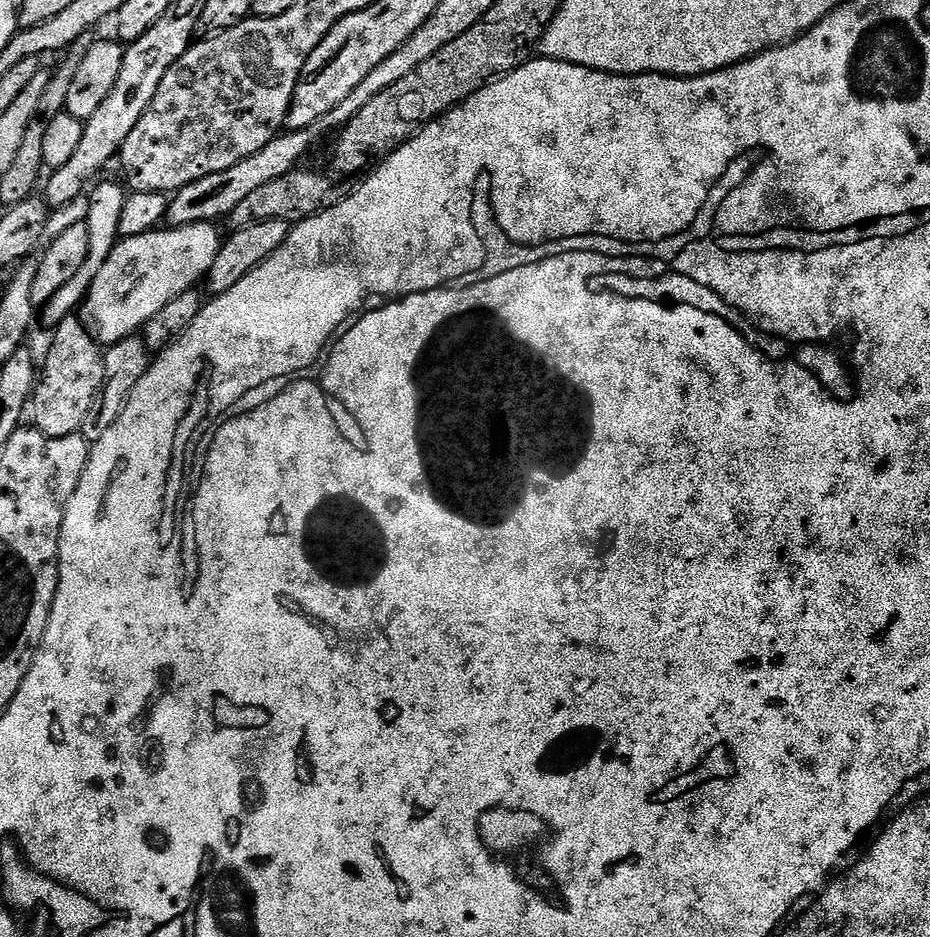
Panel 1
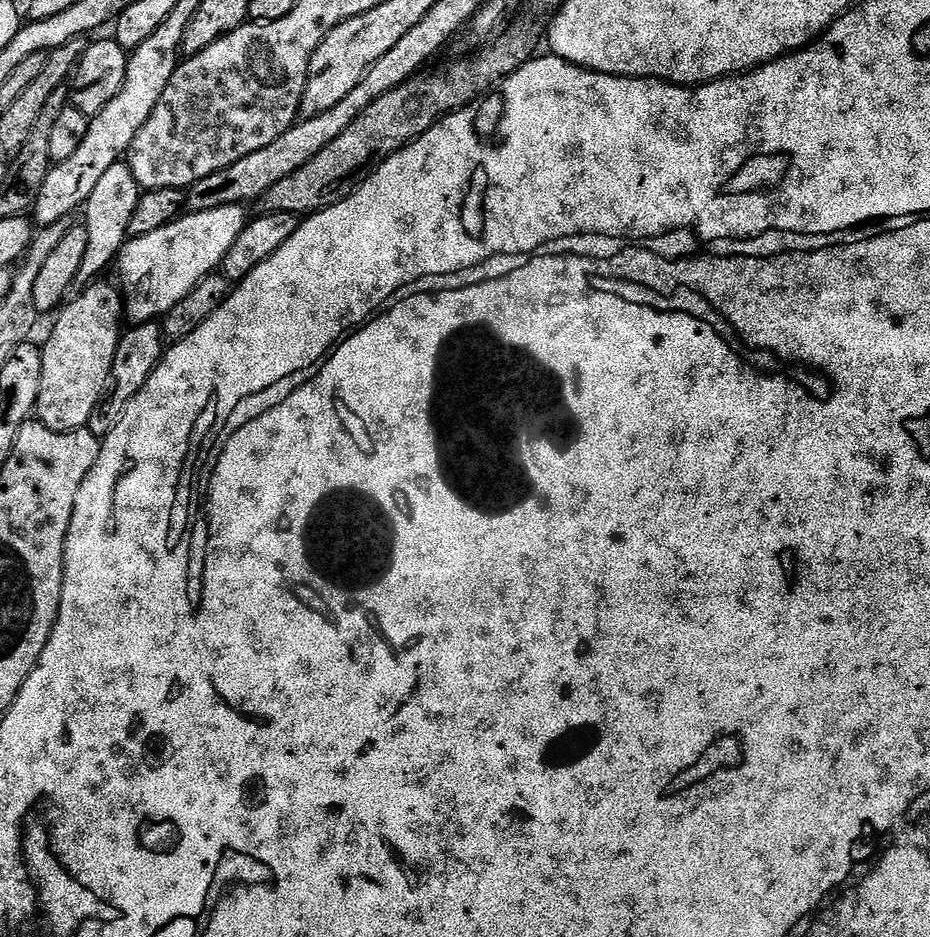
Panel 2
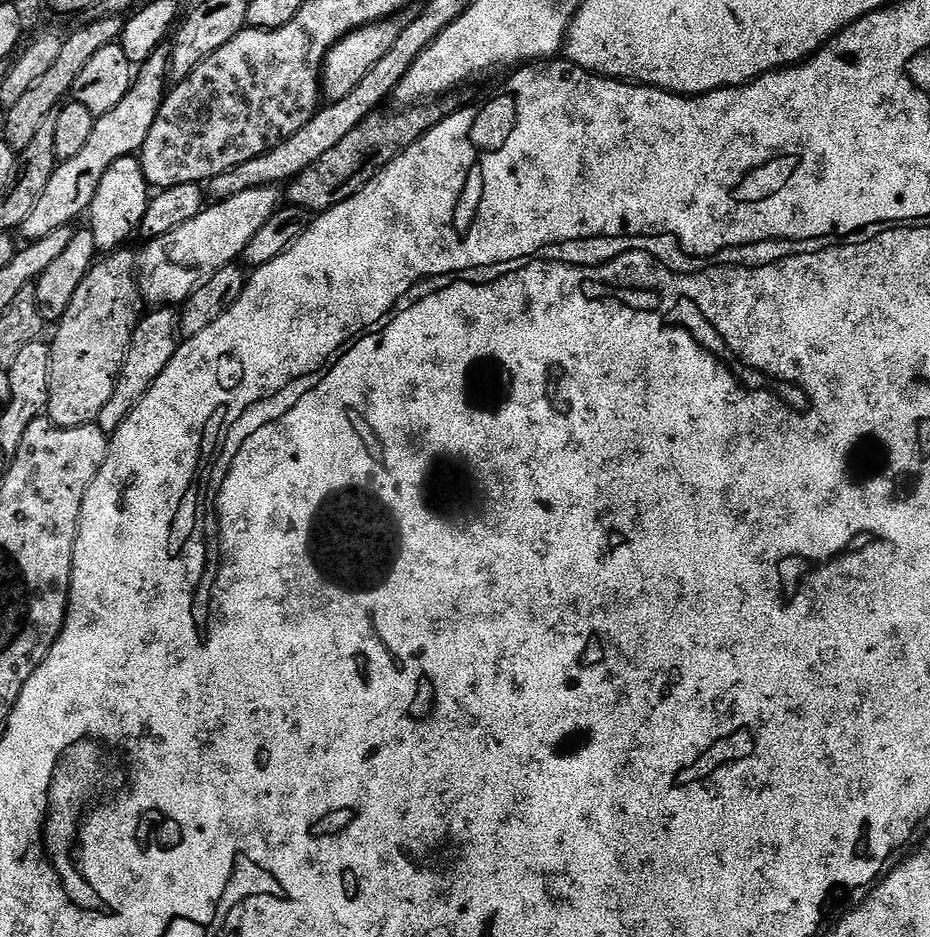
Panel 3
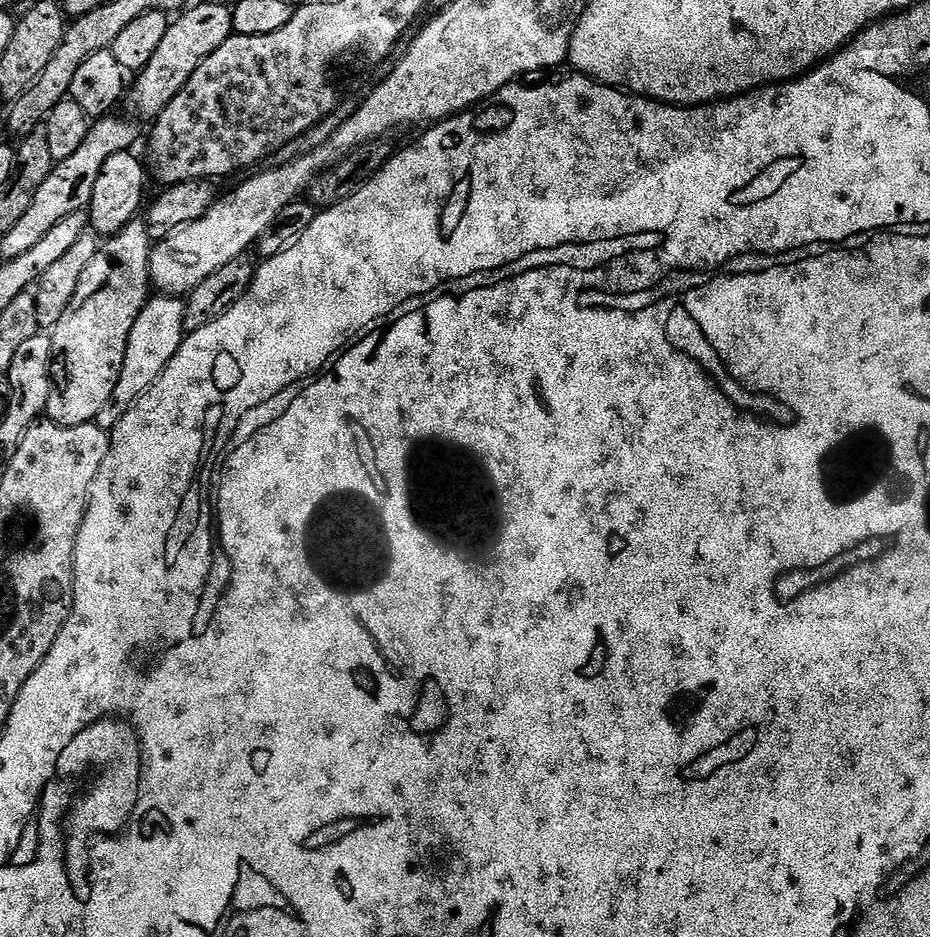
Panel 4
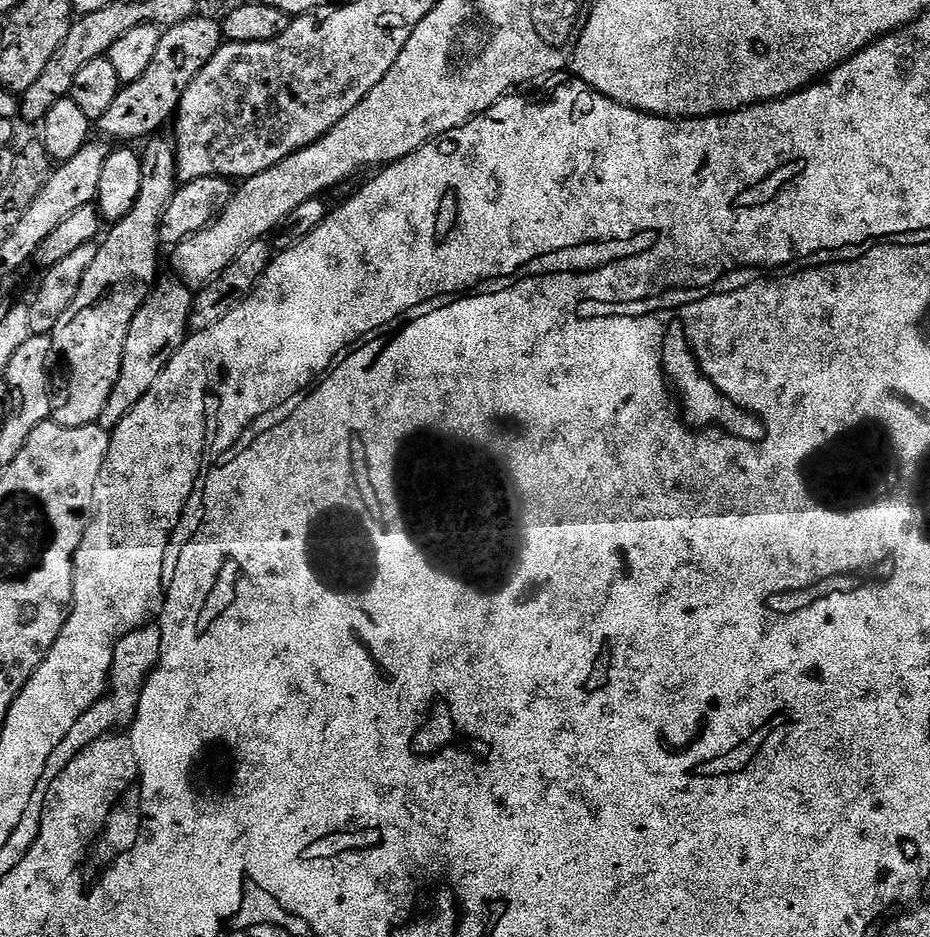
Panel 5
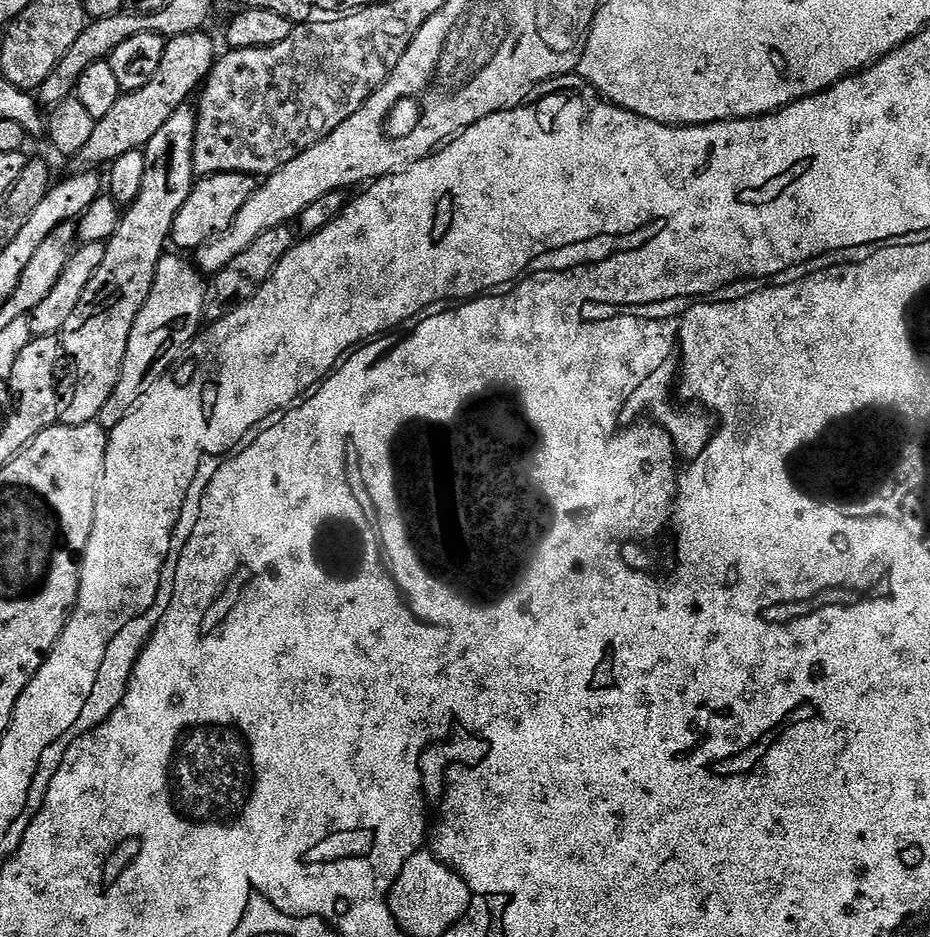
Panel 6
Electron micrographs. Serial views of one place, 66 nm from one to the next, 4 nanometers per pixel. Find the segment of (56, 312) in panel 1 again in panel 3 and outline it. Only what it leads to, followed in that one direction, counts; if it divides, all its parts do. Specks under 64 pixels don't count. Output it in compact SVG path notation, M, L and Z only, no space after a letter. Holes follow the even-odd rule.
M136 156L118 158L102 174L102 182L98 182L98 194L94 194L94 202L90 209L92 224L90 230L94 234L94 242L101 253L107 254L125 247L132 232L139 229L142 214L146 214L146 206L150 199L150 185L144 177L144 171Z

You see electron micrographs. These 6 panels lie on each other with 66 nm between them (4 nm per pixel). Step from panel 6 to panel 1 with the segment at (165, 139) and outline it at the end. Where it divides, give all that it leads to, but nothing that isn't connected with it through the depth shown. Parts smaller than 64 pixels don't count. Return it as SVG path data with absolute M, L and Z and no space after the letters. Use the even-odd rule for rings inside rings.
M73 314L64 319L56 329L56 341L48 352L48 357L42 360L42 371L39 373L36 390L30 401L31 411L36 411L35 427L48 436L74 436L88 423L90 410L96 405L101 388L104 387L104 353L99 340L90 331L89 325L79 320L79 315Z

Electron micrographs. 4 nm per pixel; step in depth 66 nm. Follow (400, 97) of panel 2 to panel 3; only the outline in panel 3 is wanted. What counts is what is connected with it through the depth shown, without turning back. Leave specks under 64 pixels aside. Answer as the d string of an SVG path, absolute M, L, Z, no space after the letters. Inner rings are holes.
M449 94L439 102L425 102L415 106L404 106L400 112L377 111L375 114L368 116L334 146L334 150L322 154L314 166L306 166L302 174L298 174L287 185L286 200L293 208L301 208L310 214L319 214L329 212L334 206L346 202L362 186L366 186L377 174L381 168L398 158L414 142L418 142L438 122L442 122L444 117L452 115L461 107L462 101L459 95Z

